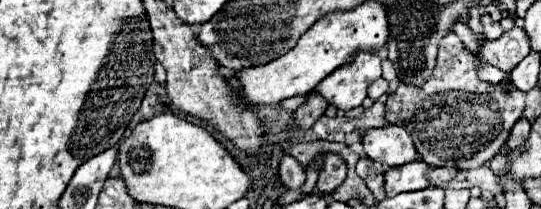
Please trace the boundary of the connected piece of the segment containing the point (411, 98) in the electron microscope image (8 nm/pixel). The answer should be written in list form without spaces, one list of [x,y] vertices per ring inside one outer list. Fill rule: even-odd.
[[[450,32],[440,40],[438,46],[438,58],[436,58],[436,68],[432,76],[424,82],[424,86],[410,86],[410,84],[400,84],[396,92],[388,96],[386,102],[386,122],[396,124],[408,130],[408,134],[414,140],[414,146],[418,154],[422,156],[424,162],[432,166],[448,166],[448,168],[478,168],[492,160],[496,152],[506,144],[508,134],[514,126],[514,122],[522,116],[524,110],[524,94],[514,86],[514,84],[484,84],[476,76],[476,56],[468,48],[464,48],[462,40]],[[462,90],[468,90],[468,98],[464,100],[460,94]]]

